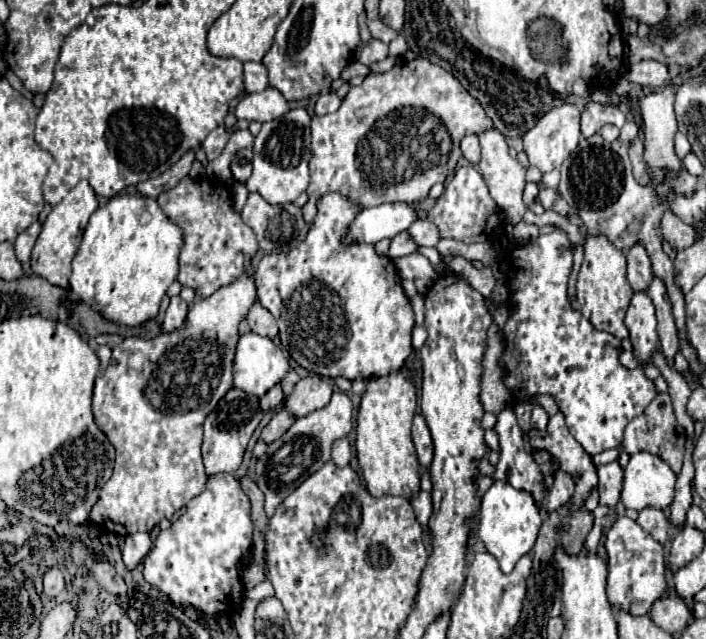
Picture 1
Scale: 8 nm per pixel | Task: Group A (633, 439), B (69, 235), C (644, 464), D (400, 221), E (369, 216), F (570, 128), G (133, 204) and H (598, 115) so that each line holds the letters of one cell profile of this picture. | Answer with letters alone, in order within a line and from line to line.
A
B
C
D E
F
G
H

